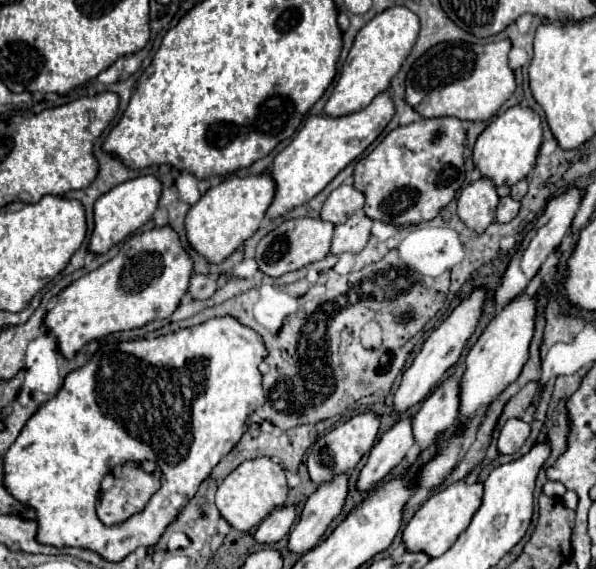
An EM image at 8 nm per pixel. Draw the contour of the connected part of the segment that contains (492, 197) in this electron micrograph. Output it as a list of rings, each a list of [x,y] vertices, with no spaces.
[[[482,177],[462,189],[458,197],[458,217],[476,233],[484,233],[484,229],[494,221],[496,205],[496,185]]]

